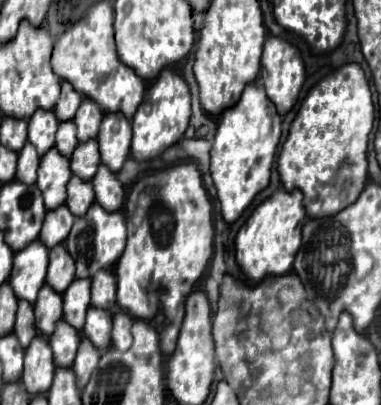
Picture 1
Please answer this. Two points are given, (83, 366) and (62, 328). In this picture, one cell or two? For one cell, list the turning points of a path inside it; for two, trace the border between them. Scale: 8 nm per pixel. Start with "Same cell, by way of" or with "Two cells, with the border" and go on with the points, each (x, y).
Two cells, with the border (72, 368), (74, 366), (74, 361), (77, 355), (77, 350), (82, 335)

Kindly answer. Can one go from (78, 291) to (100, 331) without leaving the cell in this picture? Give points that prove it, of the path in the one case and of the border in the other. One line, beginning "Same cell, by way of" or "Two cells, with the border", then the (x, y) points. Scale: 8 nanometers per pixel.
Two cells, with the border (82, 335), (86, 315), (88, 309), (91, 306)

